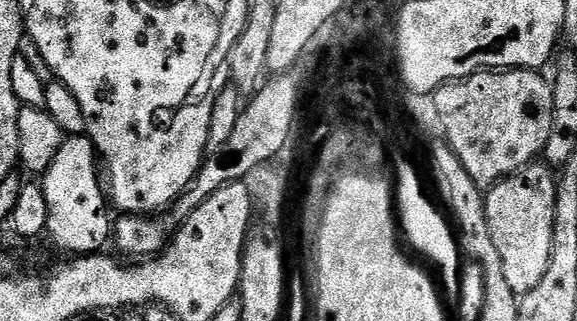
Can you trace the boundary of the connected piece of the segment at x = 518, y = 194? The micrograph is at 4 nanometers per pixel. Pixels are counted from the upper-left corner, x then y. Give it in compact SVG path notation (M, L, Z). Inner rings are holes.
M535 162L498 181L484 196L488 230L500 253L504 278L508 278L508 286L519 294L540 286L540 278L544 278L552 258L558 182L555 173L549 171L553 172L545 163Z

